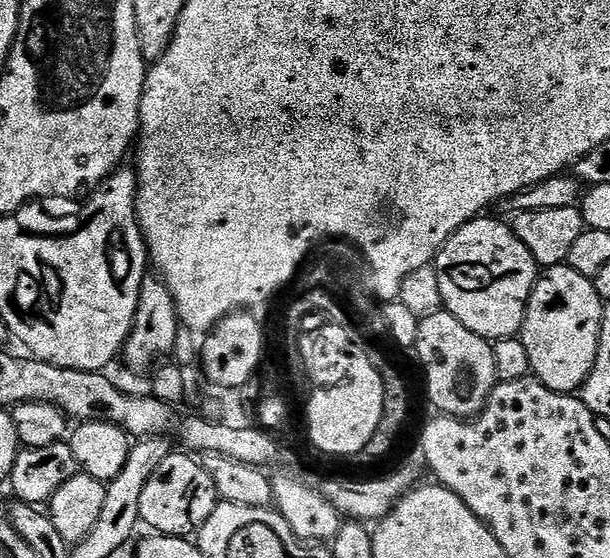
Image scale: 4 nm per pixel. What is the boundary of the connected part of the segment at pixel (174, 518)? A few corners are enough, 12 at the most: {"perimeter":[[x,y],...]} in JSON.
{"perimeter":[[175,450],[141,490],[152,533],[198,533],[215,483],[194,455]]}

